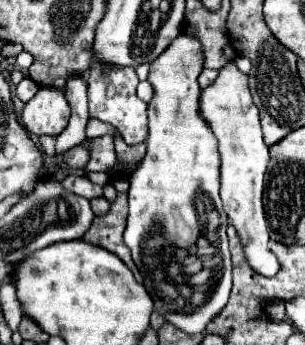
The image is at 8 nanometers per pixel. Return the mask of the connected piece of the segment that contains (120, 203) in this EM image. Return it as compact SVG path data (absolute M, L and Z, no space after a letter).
M119 194L117 200L111 204L109 214L105 214L101 218L95 218L93 226L83 236L83 240L117 254L129 266L129 270L135 274L137 282L143 282L143 276L139 274L137 266L133 264L131 252L123 242L125 222L127 222L127 194Z

